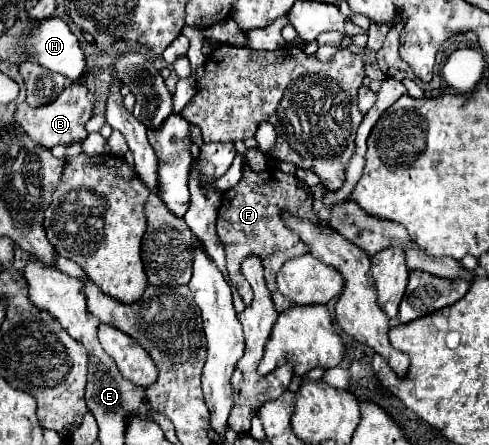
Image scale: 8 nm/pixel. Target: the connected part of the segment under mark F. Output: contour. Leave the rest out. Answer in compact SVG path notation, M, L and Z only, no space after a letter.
M268 167L266 171L260 171L260 173L256 173L252 169L244 169L238 185L222 195L222 207L218 211L218 237L226 249L230 283L238 289L242 301L246 305L250 305L253 290L244 281L244 275L240 273L240 265L250 255L260 257L262 265L266 267L266 285L272 293L272 301L274 301L274 307L278 313L292 307L292 301L276 289L276 273L280 271L280 267L286 261L308 253L308 245L290 227L284 225L282 215L280 215L282 211L296 215L300 219L310 219L312 223L318 223L318 217L312 211L310 189L294 175L282 173L278 167Z

